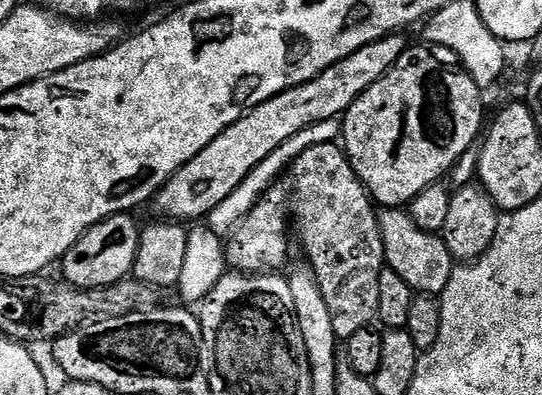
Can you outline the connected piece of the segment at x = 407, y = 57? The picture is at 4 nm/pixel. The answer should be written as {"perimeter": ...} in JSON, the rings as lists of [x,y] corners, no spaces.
{"perimeter":[[[412,45],[405,49],[404,53],[399,57],[398,63],[394,67],[390,67],[390,71],[386,71],[386,75],[382,75],[382,79],[378,79],[378,83],[374,83],[374,87],[366,87],[366,91],[362,91],[362,95],[358,95],[358,99],[354,99],[354,103],[350,103],[350,107],[342,114],[342,122],[344,121],[342,148],[344,154],[347,155],[349,163],[354,167],[358,179],[363,183],[364,188],[368,190],[369,197],[380,207],[403,208],[411,204],[411,201],[424,191],[426,187],[435,185],[440,180],[443,180],[461,155],[469,148],[475,146],[486,123],[486,120],[484,121],[484,101],[482,99],[484,91],[473,81],[468,73],[460,69],[454,71],[442,65],[439,59],[430,53],[432,51],[427,46],[421,46],[415,47],[415,45]]]}

